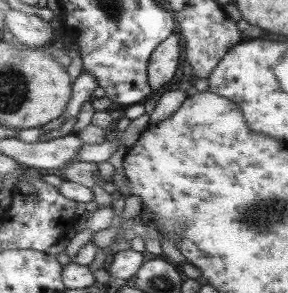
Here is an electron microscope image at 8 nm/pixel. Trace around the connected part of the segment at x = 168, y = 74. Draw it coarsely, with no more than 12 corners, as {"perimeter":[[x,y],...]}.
{"perimeter":[[174,34],[152,55],[149,81],[162,88],[176,76],[182,44]]}

